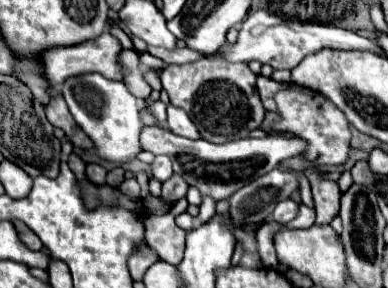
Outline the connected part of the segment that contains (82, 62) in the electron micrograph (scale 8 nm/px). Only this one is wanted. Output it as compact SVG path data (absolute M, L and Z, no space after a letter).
M103 32L99 38L95 40L89 40L89 42L83 42L83 44L77 44L77 46L69 46L69 48L51 48L51 50L45 50L41 54L41 66L45 70L45 76L51 84L57 84L61 86L67 78L75 76L75 74L91 74L91 72L97 72L109 80L117 80L117 82L123 82L125 78L125 70L119 62L119 54L121 54L123 46L121 42L111 36L109 32Z

